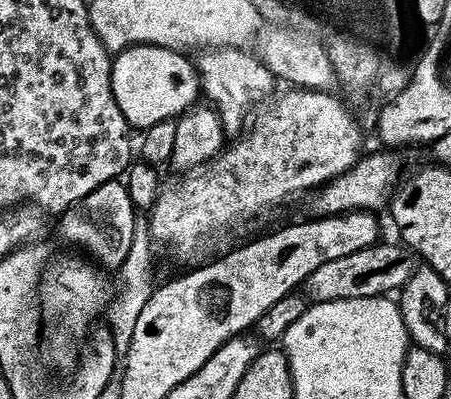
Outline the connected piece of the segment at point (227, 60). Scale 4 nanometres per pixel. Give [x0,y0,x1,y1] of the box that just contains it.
[194,47,277,139]

